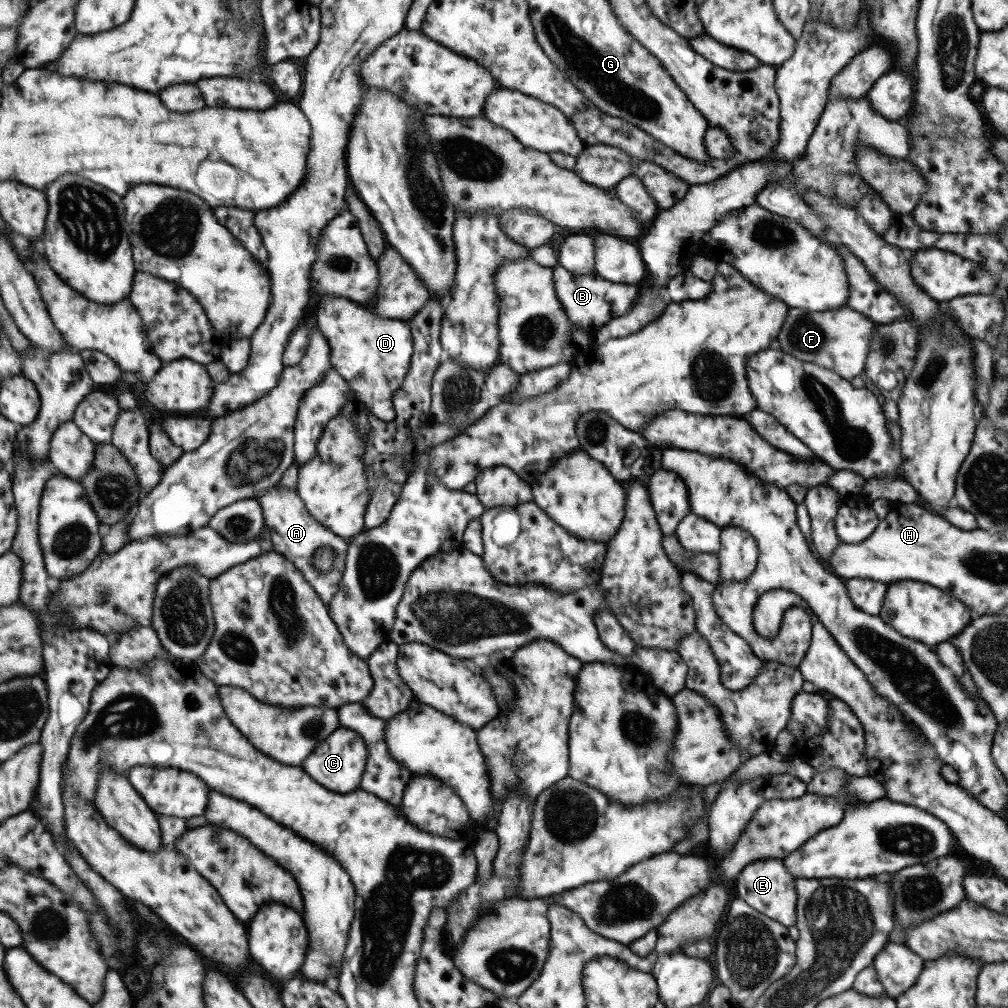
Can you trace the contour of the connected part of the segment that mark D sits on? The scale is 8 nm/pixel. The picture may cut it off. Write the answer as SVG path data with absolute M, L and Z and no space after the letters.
M318 296L315 313L313 315L317 330L323 335L330 348L331 367L337 375L347 384L358 403L364 405L367 412L375 418L389 422L394 417L391 397L397 388L401 387L403 377L409 369L411 358L412 338L406 321L383 318L367 311L363 305L347 300L341 296Z

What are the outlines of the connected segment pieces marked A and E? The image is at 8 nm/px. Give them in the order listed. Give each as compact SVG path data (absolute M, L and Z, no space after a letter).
M277 483L267 491L257 494L255 500L261 507L272 550L291 561L323 604L329 606L344 569L348 540L329 532L322 524L313 520L293 489Z
M781 859L757 860L753 864L747 864L737 874L734 890L735 896L743 899L751 909L767 916L767 918L786 927L795 923L796 892L794 878L791 878L789 872L783 868Z

